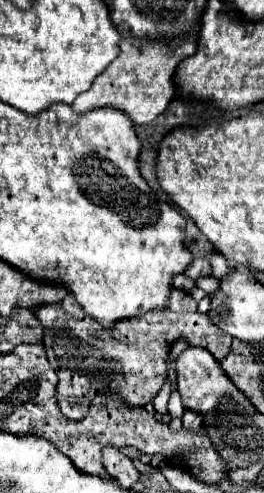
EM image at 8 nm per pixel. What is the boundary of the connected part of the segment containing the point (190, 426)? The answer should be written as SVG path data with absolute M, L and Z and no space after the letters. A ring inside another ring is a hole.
M186 410L186 412L184 412L184 418L182 418L182 424L184 424L186 430L194 430L194 432L196 432L196 430L202 428L202 416L196 414L196 412Z

